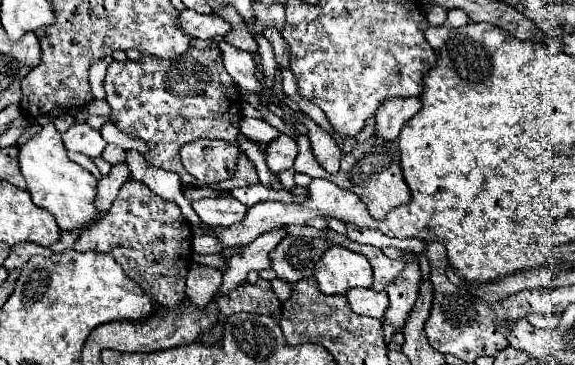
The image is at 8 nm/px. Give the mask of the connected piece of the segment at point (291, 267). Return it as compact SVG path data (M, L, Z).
M286 236L270 254L272 270L288 284L304 280L306 276L310 278L314 274L316 262L328 248L330 242L326 238Z

